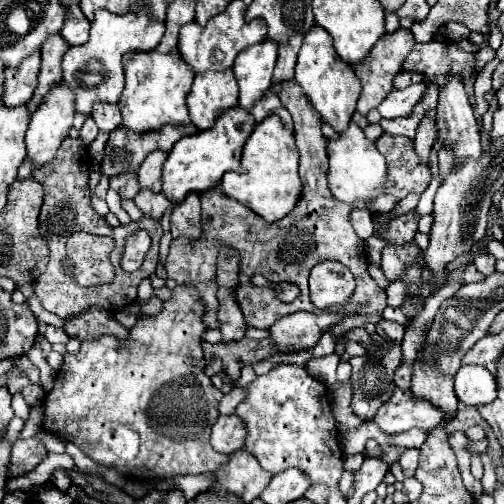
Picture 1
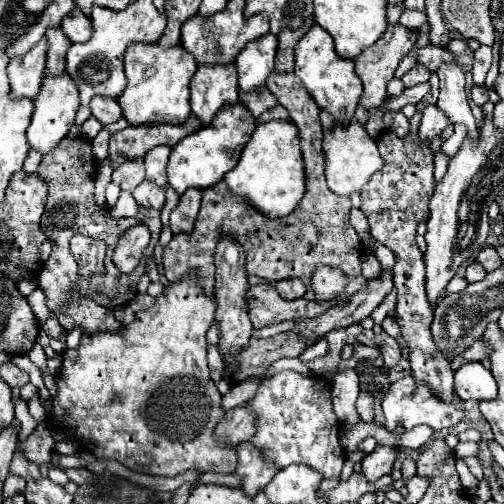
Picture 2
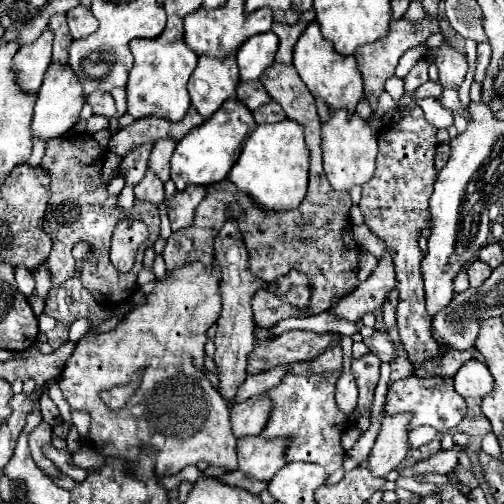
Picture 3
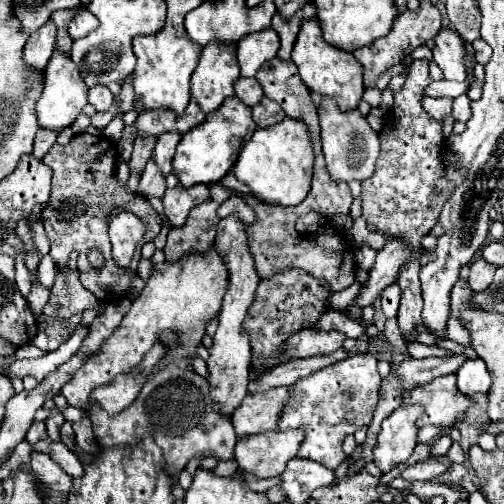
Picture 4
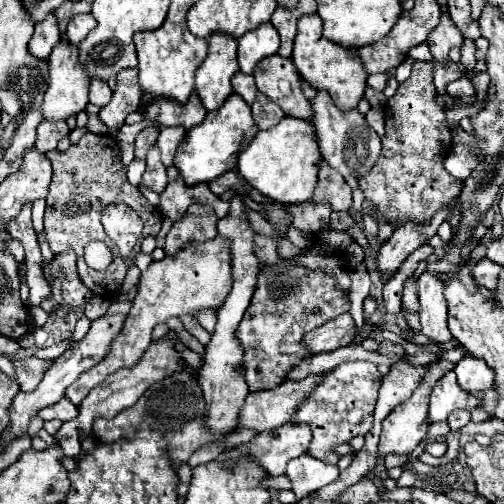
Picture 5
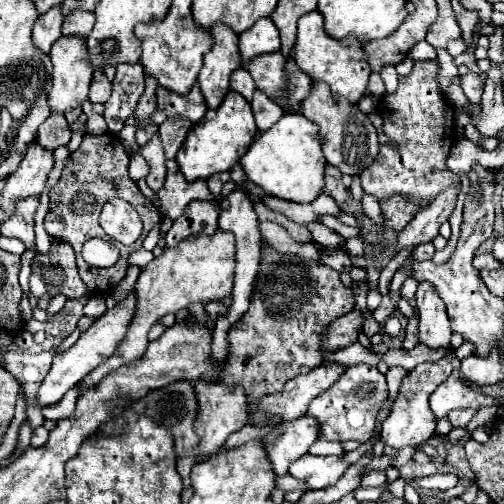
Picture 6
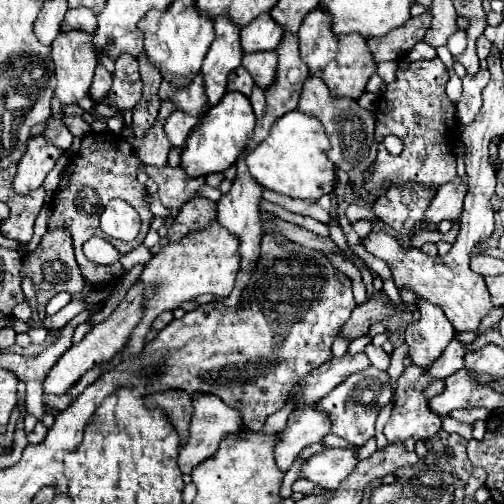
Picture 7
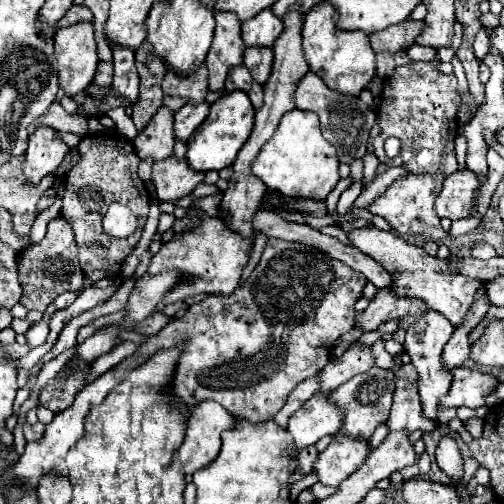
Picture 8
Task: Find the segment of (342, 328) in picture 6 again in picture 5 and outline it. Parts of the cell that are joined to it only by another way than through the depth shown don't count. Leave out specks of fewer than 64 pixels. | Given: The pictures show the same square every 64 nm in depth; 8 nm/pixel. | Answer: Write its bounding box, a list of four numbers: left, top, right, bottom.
[304,312,356,354]

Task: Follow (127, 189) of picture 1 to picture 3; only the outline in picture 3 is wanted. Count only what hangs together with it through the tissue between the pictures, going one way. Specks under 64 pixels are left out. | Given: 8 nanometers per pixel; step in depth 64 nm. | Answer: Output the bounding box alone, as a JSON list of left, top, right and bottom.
[120,144,152,184]

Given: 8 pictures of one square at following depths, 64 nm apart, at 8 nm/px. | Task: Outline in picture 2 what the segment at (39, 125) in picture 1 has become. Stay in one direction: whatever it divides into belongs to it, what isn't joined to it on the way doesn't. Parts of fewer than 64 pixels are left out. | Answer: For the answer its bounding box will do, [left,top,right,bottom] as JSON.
[28,72,80,154]

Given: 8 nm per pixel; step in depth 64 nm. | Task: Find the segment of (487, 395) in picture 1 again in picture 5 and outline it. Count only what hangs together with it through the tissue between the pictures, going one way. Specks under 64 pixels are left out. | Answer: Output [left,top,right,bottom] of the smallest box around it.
[454,356,494,392]

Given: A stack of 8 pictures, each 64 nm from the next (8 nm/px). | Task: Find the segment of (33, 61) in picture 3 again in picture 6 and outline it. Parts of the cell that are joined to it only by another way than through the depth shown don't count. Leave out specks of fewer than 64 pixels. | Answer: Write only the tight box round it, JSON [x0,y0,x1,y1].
[34,4,64,52]

